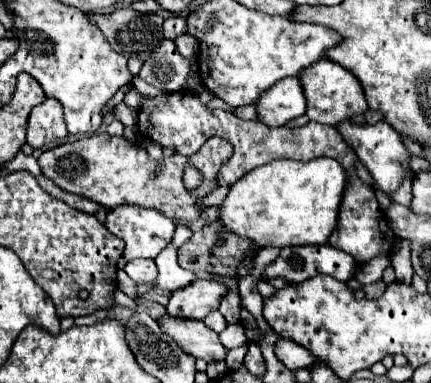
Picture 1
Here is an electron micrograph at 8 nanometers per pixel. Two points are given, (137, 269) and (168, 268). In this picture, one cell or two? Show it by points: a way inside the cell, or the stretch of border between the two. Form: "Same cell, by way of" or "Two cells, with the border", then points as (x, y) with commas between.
Two cells, with the border (137, 284), (153, 285), (156, 283), (156, 280), (158, 280), (158, 268), (156, 266), (154, 259)

